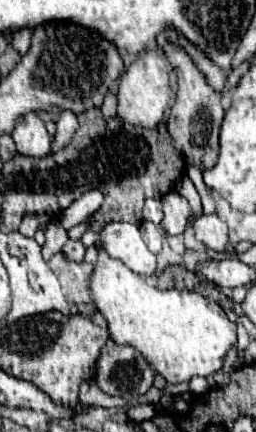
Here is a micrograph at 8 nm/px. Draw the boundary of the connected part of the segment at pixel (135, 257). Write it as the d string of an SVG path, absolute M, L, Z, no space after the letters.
M111 221L99 234L86 231L81 241L86 248L92 246L96 239L101 239L109 257L123 261L137 275L153 275L157 267L155 255L147 249L141 231L135 223Z

